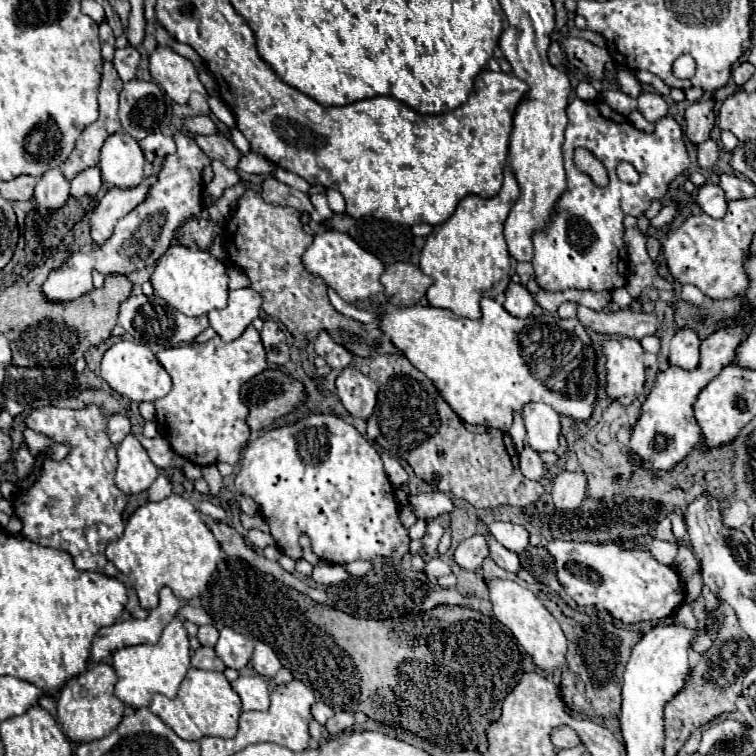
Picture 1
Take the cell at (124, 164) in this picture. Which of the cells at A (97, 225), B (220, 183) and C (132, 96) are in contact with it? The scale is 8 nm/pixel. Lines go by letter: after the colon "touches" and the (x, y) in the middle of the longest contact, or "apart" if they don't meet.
A: touches (128, 187)
B: apart
C: touches (129, 135)

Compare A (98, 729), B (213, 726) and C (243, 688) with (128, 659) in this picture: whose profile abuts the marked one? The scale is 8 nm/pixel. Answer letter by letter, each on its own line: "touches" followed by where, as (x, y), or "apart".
A: touches (115, 686)
B: touches (166, 695)
C: apart

